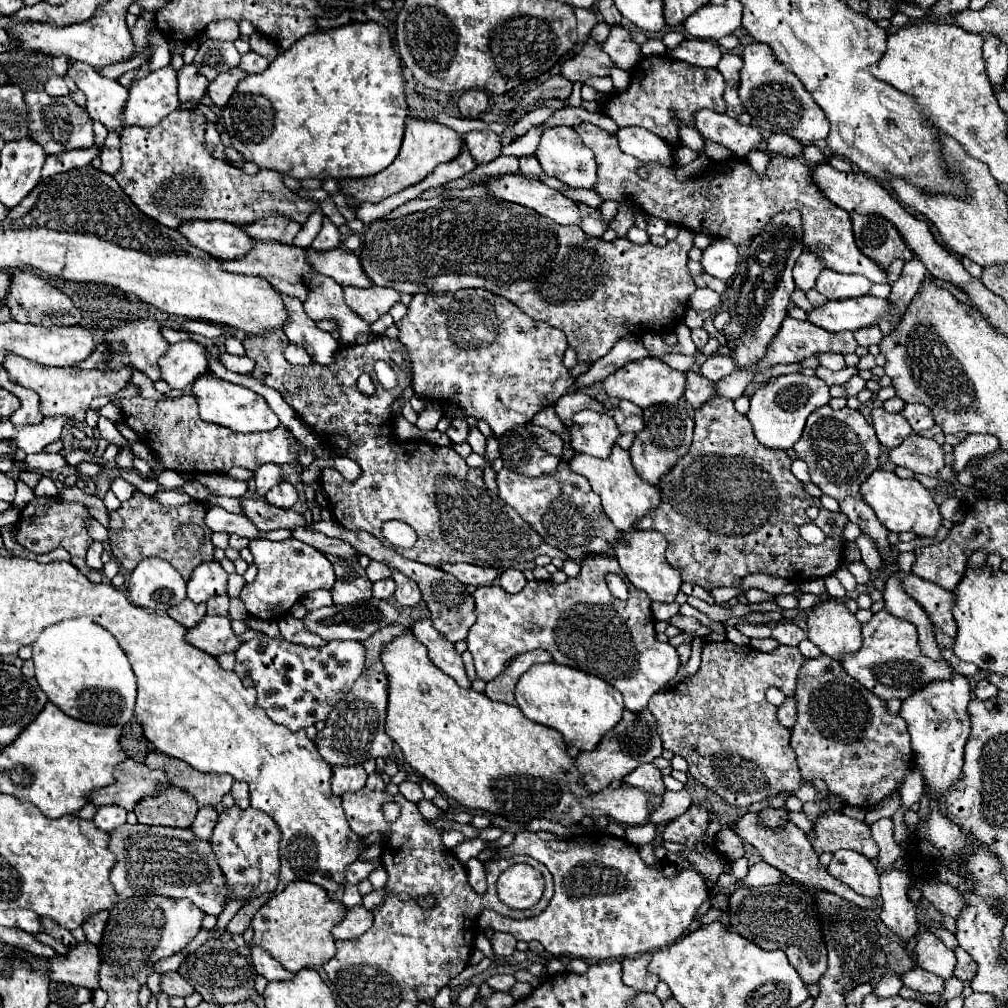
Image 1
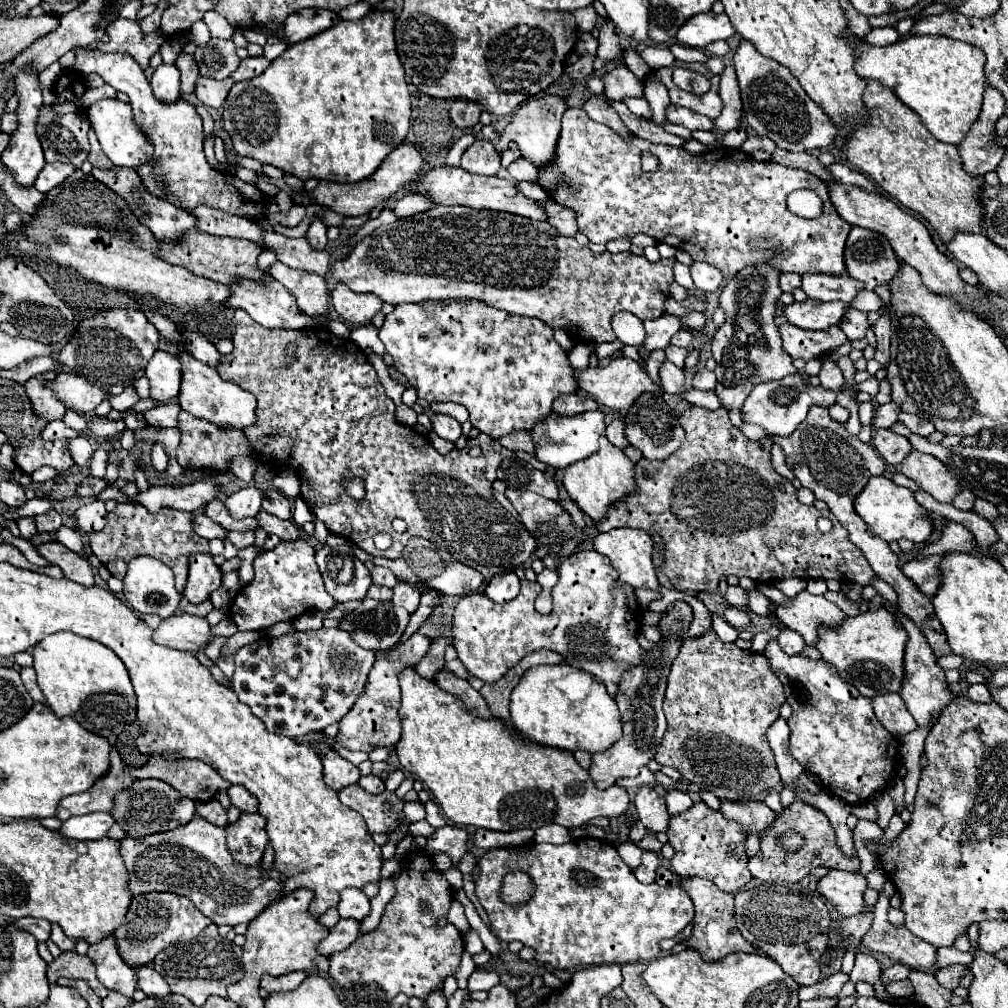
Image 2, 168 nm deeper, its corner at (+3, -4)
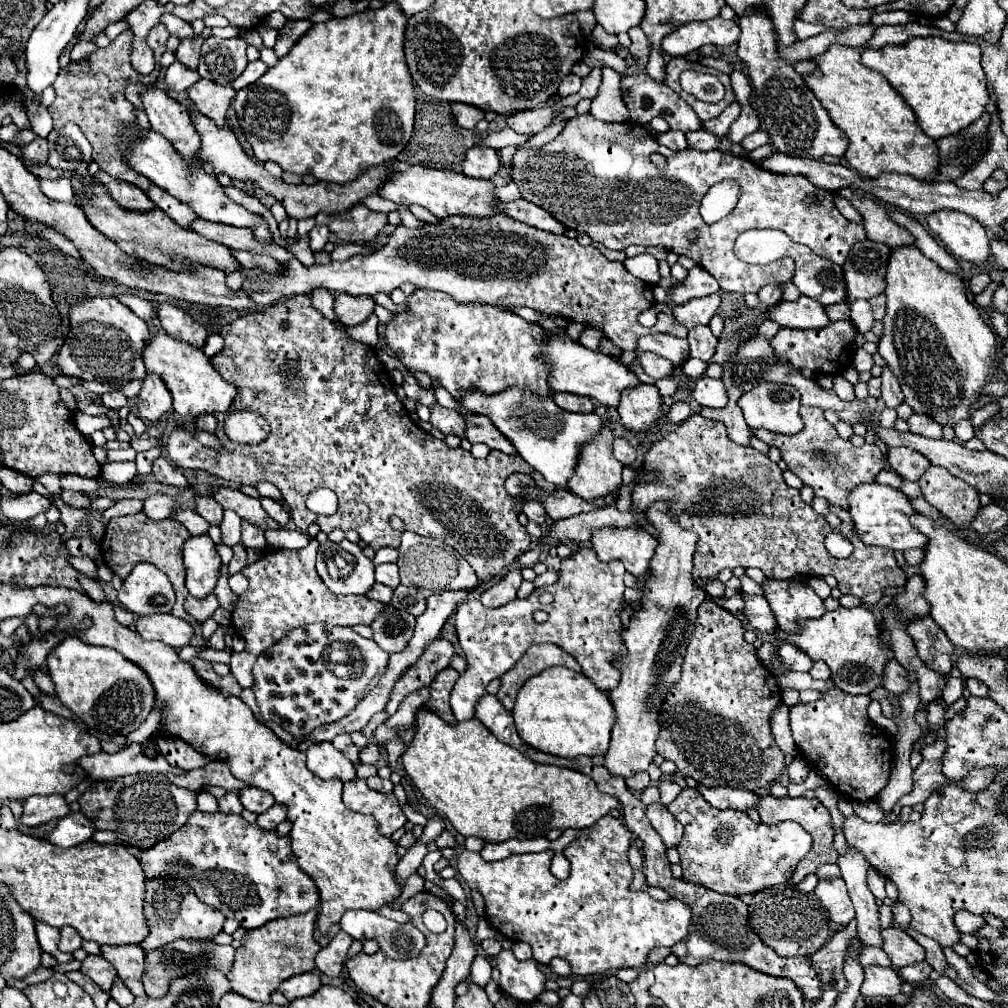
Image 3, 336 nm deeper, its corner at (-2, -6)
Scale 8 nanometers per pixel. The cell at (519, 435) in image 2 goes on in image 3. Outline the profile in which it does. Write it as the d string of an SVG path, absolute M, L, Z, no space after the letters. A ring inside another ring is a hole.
M469 414L469 416L465 416L465 424L467 424L465 438L471 444L483 442L491 450L501 450L501 452L507 452L507 454L515 454L515 448L511 446L511 442L485 416Z

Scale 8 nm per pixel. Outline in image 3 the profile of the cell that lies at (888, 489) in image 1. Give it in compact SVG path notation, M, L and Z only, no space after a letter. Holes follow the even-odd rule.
M859 484L849 494L849 514L853 518L853 530L857 532L859 540L867 546L881 546L889 550L909 550L909 548L925 548L927 536L921 534L917 528L909 524L909 516L915 514L909 498L891 486L883 484Z

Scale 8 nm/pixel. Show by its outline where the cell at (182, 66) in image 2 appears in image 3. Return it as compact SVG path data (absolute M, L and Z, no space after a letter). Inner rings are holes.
M191 36L191 38L181 40L179 48L175 50L177 60L179 60L181 64L185 64L187 68L197 68L201 44L203 44L203 38L201 38L201 36Z

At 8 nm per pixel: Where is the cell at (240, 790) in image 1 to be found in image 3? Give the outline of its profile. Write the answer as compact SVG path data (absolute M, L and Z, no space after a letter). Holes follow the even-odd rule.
M251 786L251 788L241 790L241 804L243 804L247 810L251 810L251 812L261 814L261 812L269 810L269 808L275 804L275 800L273 800L273 796L271 796L269 792Z

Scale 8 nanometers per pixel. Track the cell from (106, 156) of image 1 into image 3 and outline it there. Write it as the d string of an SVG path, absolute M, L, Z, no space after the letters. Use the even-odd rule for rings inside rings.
M99 170L95 176L111 192L111 198L117 200L123 208L137 210L137 212L147 212L147 210L155 208L155 204L151 204L151 200L147 200L147 194L143 194L135 184L115 180L115 178L107 176L107 172L103 172L103 170Z

